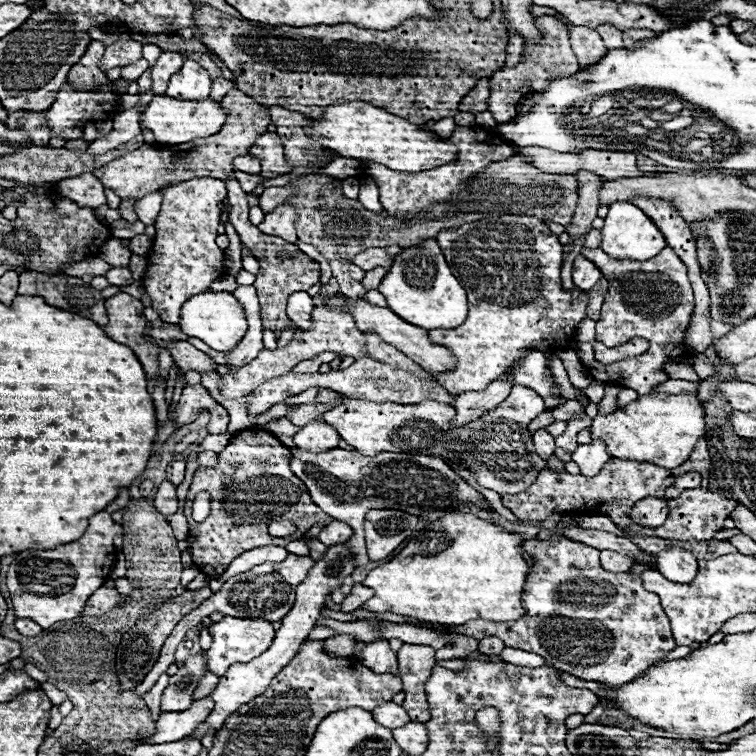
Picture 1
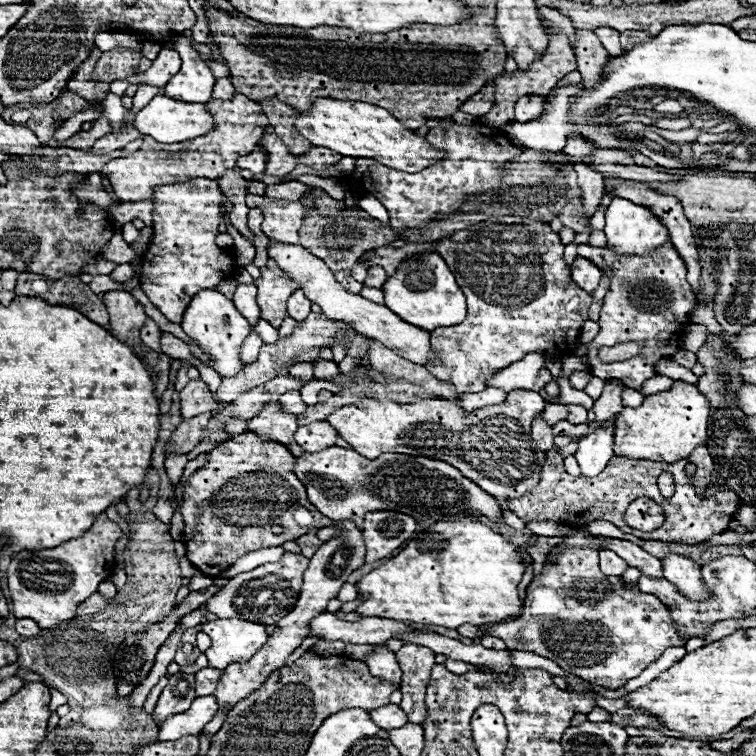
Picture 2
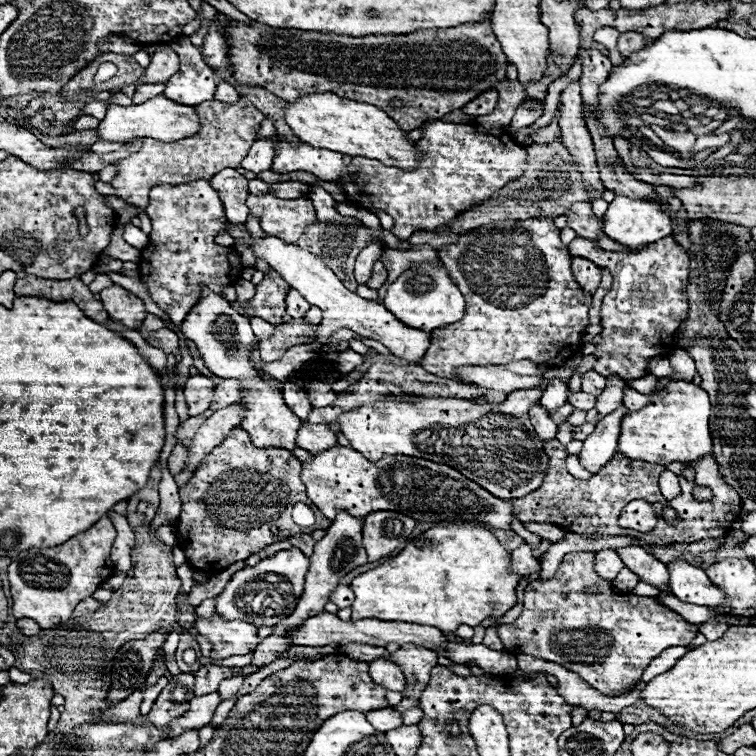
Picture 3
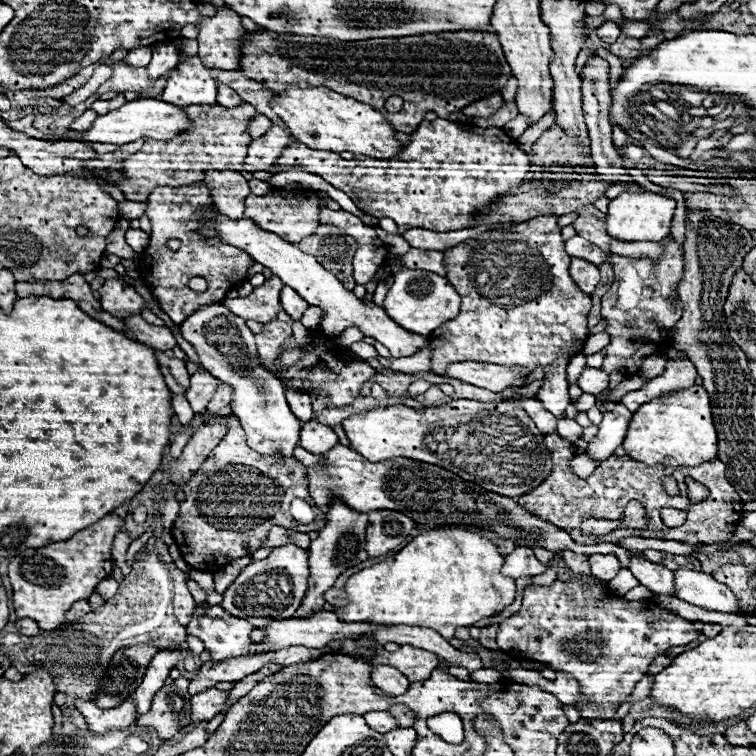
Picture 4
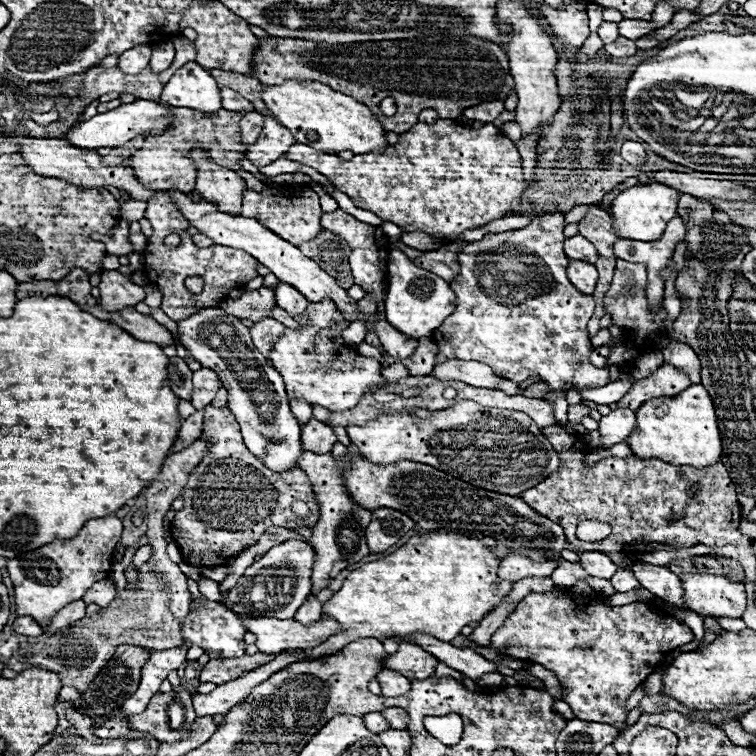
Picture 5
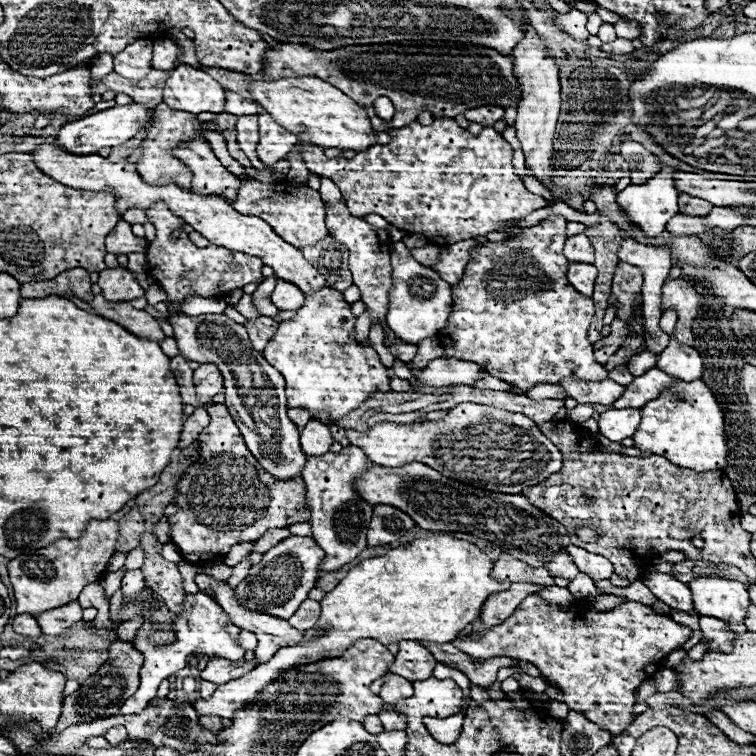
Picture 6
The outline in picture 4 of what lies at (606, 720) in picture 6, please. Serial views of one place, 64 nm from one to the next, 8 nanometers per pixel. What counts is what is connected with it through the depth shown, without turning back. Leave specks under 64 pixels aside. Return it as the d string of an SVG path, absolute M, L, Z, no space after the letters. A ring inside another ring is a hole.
M584 580L528 586L520 612L506 618L496 636L498 648L508 656L548 664L552 670L578 680L580 694L588 698L588 704L576 706L576 710L590 720L620 720L616 718L620 704L632 694L636 682L646 676L652 660L668 648L686 646L694 640L692 622L660 608L652 600L622 602L618 594Z

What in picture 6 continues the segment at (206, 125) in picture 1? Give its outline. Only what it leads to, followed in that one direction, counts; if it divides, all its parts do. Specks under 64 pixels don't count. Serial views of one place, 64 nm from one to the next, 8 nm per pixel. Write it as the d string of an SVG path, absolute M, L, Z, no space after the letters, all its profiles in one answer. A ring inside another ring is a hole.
M128 104L128 106L114 106L108 110L84 116L84 118L66 122L58 130L54 144L70 154L96 154L102 148L112 148L112 146L128 142L138 132L138 128L150 126L150 120L152 120L150 112L152 110L144 108L142 104Z

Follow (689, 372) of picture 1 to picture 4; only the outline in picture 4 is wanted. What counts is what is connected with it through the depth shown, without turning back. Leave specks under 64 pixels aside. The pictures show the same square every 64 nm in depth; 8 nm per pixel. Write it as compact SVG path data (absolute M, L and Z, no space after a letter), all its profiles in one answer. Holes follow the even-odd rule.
M660 354L646 356L646 358L642 360L642 366L640 366L640 370L638 370L638 376L652 378L652 376L656 376L658 372L664 370L664 364L666 364L666 358L660 356Z

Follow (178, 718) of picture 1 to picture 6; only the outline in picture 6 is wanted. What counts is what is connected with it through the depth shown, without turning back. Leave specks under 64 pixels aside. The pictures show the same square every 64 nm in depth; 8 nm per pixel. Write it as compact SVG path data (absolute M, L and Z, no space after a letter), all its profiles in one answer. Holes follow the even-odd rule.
M448 534L416 538L406 546L392 548L384 556L366 558L348 570L346 578L322 598L322 614L316 626L304 632L304 640L298 646L278 650L270 662L256 666L250 674L226 686L218 686L210 698L196 700L194 708L198 714L214 714L232 720L234 712L246 708L282 670L324 658L338 658L362 638L374 638L384 646L398 644L400 640L452 642L478 616L490 594L510 588L510 582L490 578L490 570L492 560L478 546Z

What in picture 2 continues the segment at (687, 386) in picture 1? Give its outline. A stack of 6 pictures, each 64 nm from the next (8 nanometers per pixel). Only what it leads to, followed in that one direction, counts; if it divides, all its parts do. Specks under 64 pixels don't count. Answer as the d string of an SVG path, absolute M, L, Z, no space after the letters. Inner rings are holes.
M654 376L654 378L648 378L648 380L642 384L640 392L642 392L644 396L650 396L650 394L656 394L656 392L662 392L662 390L670 390L672 384L674 384L672 378L666 378L666 376Z

